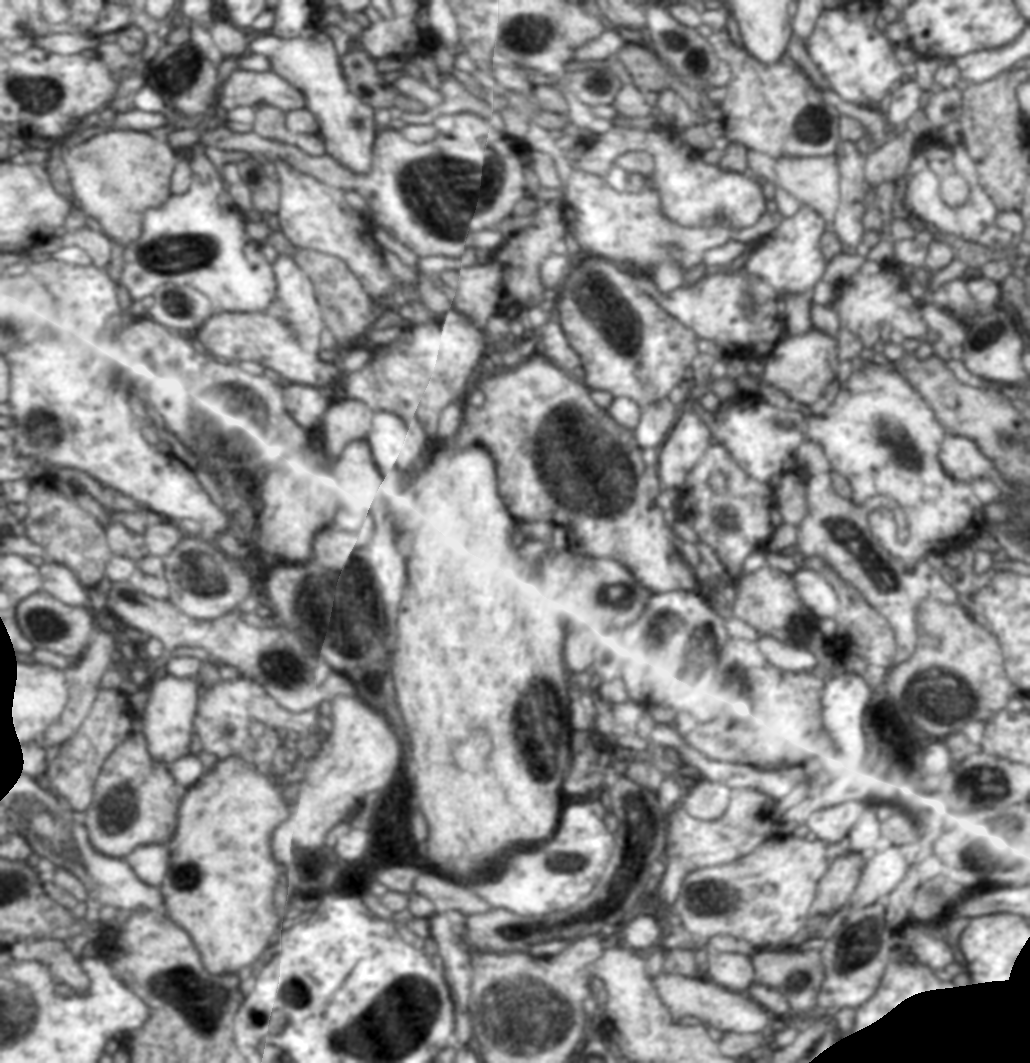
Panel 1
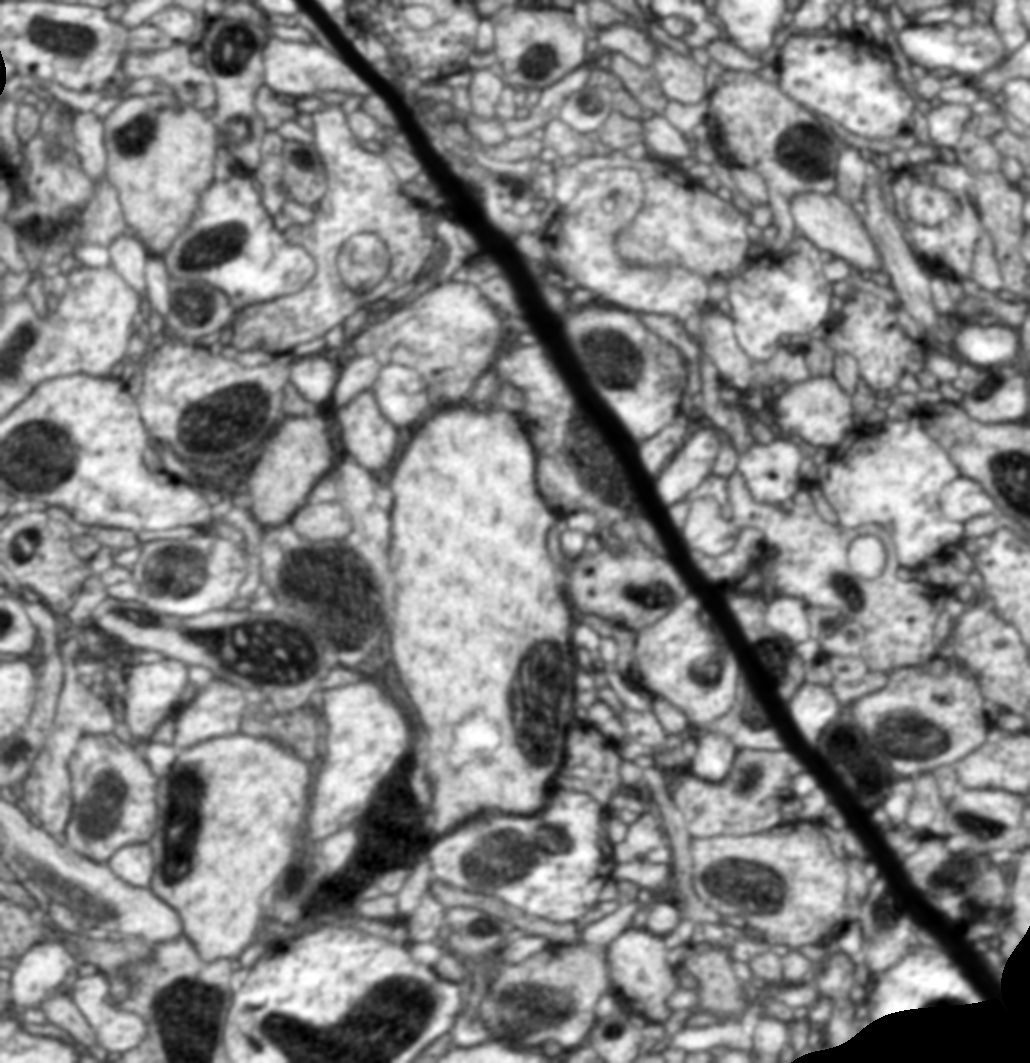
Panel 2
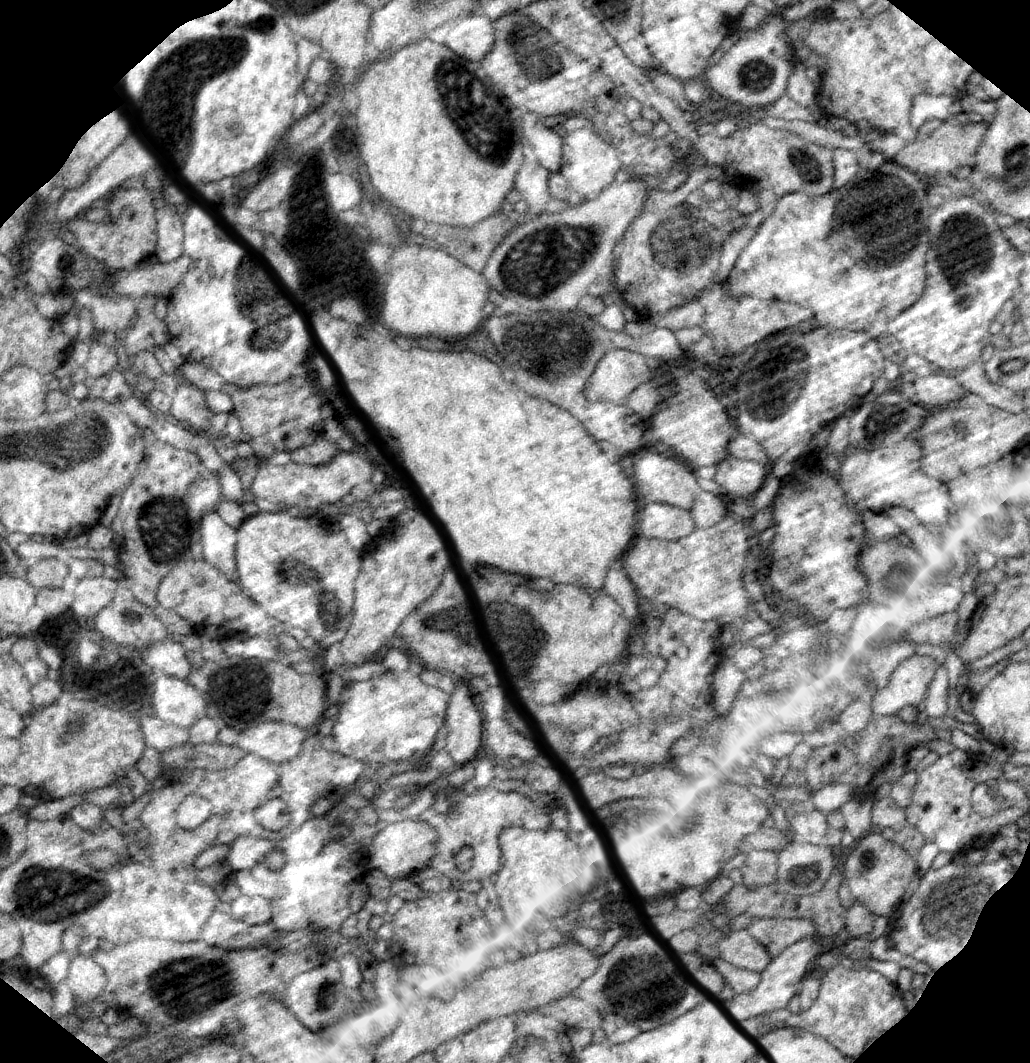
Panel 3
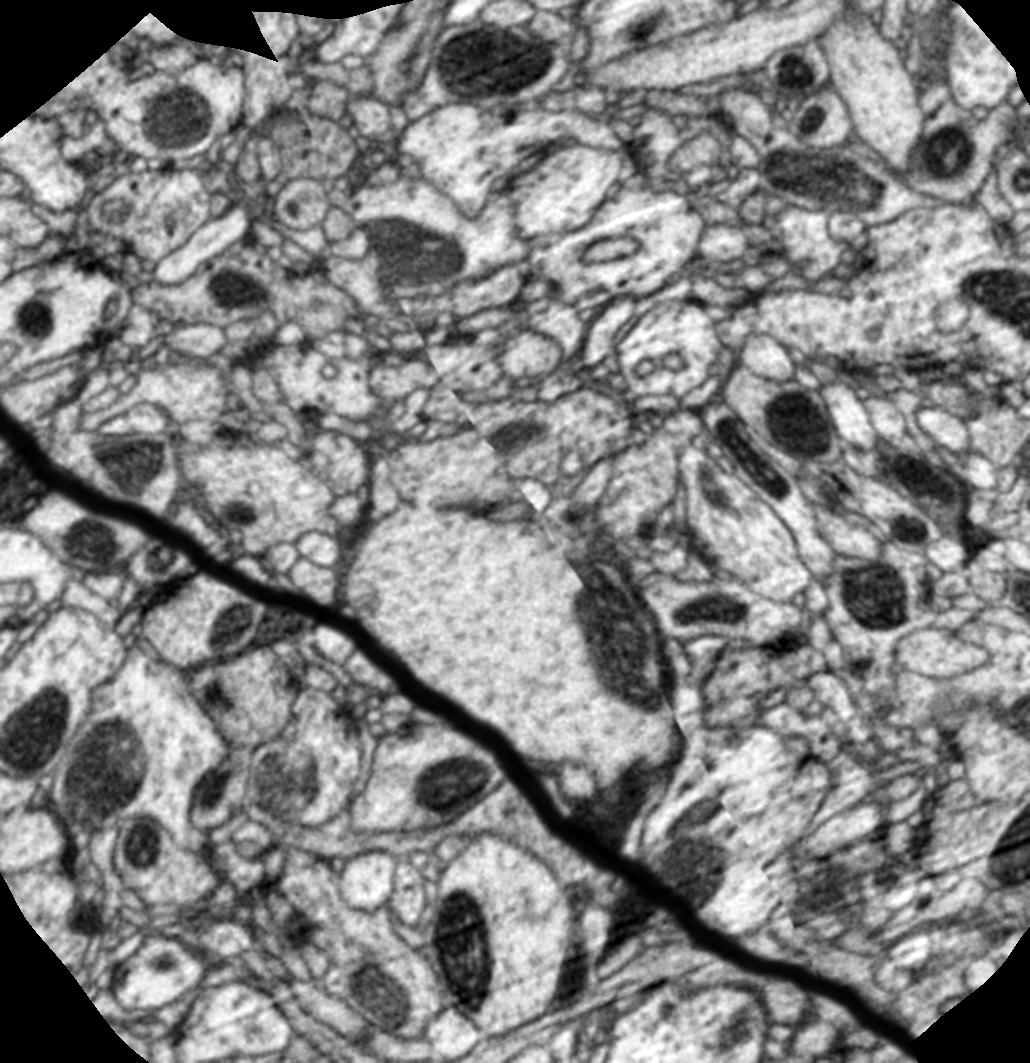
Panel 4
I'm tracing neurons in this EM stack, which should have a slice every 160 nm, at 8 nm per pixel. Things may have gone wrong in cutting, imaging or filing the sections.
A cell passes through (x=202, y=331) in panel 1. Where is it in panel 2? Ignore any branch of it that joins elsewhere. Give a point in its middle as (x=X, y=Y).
(x=364, y=198)

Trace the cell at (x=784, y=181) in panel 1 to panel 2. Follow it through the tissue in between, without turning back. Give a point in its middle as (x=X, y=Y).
(x=825, y=219)

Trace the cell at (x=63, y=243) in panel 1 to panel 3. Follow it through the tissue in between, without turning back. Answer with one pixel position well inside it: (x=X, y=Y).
(x=934, y=391)

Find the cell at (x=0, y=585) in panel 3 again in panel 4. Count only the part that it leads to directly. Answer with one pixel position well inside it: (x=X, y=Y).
(x=1029, y=559)

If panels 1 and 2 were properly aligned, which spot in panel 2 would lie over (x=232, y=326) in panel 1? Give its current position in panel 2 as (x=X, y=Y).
(x=249, y=318)

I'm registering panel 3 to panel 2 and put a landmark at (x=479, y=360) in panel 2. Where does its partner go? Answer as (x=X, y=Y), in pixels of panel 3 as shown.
(x=636, y=582)

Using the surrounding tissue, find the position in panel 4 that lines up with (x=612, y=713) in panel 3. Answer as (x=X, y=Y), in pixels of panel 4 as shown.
(x=425, y=402)

